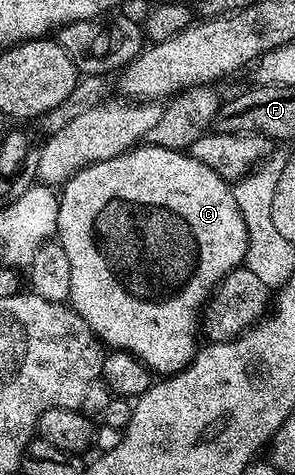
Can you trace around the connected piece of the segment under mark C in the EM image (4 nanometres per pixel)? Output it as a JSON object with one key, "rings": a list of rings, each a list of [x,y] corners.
{"rings":[[[147,142],[132,148],[129,152],[123,152],[117,158],[109,158],[105,162],[97,162],[90,164],[88,168],[82,168],[72,180],[62,185],[58,201],[57,241],[64,248],[65,257],[69,260],[69,307],[85,321],[96,340],[102,342],[108,349],[128,352],[155,374],[180,372],[195,356],[197,345],[200,343],[198,340],[201,340],[201,313],[211,293],[214,292],[215,285],[227,273],[240,267],[247,258],[245,218],[241,218],[241,210],[237,210],[232,185],[217,174],[213,174],[209,166],[197,162],[197,158],[193,158],[186,151],[165,150]]]}

